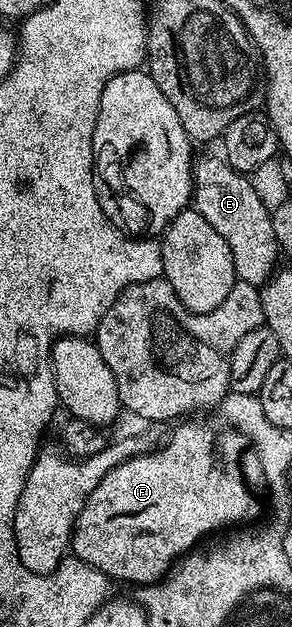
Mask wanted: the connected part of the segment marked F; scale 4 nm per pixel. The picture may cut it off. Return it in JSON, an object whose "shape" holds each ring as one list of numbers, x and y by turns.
{"shape":[[198,419,175,424,163,449,130,455,127,461,119,460,114,469,96,483,96,491,88,495,84,511,80,511,74,524,74,533,70,537,73,556,103,573,107,579,150,587,167,576,179,559,199,548,203,544,202,537,217,529,229,530,259,520,257,517,262,509,242,478,242,434,233,427,217,429,194,420]]}

